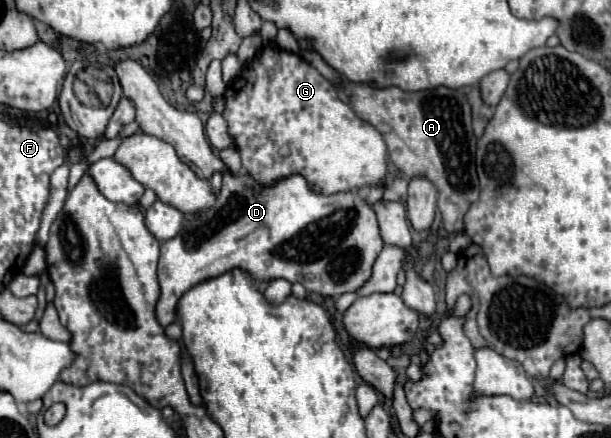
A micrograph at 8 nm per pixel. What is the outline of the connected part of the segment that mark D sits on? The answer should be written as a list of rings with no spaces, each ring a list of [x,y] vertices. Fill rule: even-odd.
[[[225,174],[223,188],[213,208],[189,220],[175,238],[161,244],[157,268],[161,298],[157,302],[157,318],[161,326],[173,324],[177,320],[177,304],[187,290],[205,280],[223,276],[225,272],[235,268],[249,272],[255,280],[261,282],[283,278],[291,284],[301,282],[307,292],[315,292],[321,296],[341,296],[345,292],[357,290],[359,286],[363,286],[363,282],[367,282],[367,278],[371,276],[371,266],[383,246],[385,244],[379,238],[375,212],[359,198],[357,192],[337,192],[331,196],[315,194],[301,176],[291,176],[279,180],[271,188],[263,188],[247,176]]]

